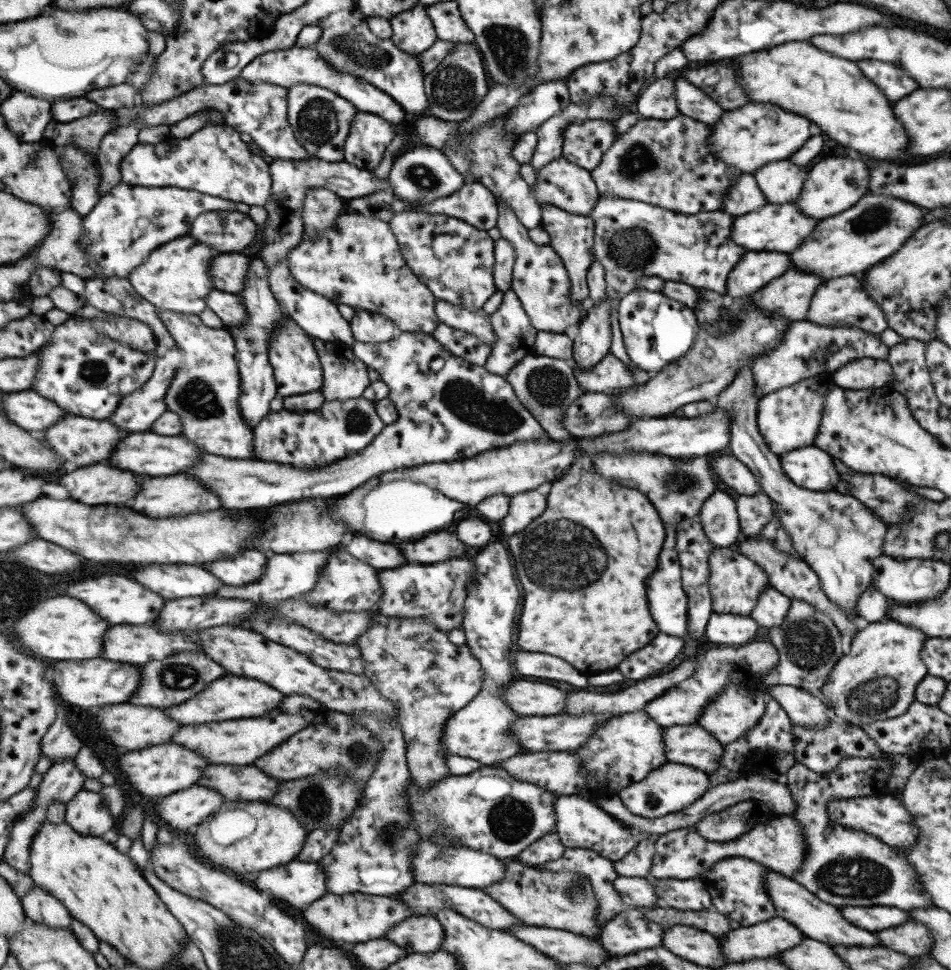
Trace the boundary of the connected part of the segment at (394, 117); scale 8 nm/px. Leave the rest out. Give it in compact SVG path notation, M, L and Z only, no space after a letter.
M294 45L291 48L267 51L264 54L257 55L239 71L238 75L247 82L269 82L284 89L293 84L307 84L324 88L351 102L359 112L374 114L392 125L396 124L400 128L403 127L408 115L400 104L397 104L388 94L385 94L382 90L377 90L362 78L348 72L338 72L338 70L333 70L333 67L317 54L313 45L308 47Z

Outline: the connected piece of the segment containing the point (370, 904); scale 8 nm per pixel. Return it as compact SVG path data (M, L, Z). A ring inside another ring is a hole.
M350 893L342 896L325 894L323 898L311 902L301 912L303 922L335 946L345 946L345 942L354 945L358 942L379 938L393 925L397 925L404 918L412 915L415 913L412 913L409 907L403 905L403 901L399 901L395 897L379 897L362 893Z

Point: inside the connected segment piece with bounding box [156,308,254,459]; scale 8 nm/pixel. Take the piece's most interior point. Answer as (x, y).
(204, 394)

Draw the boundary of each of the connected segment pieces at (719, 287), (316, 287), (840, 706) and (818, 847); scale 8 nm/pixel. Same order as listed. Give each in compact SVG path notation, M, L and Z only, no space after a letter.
M598 197L588 215L594 222L592 238L594 260L603 267L607 288L615 290L619 298L635 288L635 280L640 276L657 276L663 281L682 282L696 288L712 290L725 298L727 275L747 251L731 240L730 226L735 216L722 210L686 215L646 202Z
M344 209L335 219L335 222L329 228L326 228L322 234L318 234L316 238L303 239L298 246L292 248L286 258L286 262L290 275L307 290L324 296L335 305L345 304L345 306L350 306L354 310L366 310L368 313L376 312L377 314L387 316L399 332L430 333L433 332L433 329L438 325L438 318L434 313L434 302L436 301L436 298L406 265L403 255L400 253L399 245L397 244L389 225L377 218L373 218L372 216L363 216L359 213L349 212Z
M894 619L863 623L850 642L849 653L841 655L833 665L818 695L834 714L836 720L849 725L865 724L876 720L893 719L903 714L914 701L914 690L927 675L920 658L923 641L927 638L915 627L907 627Z
M882 752L876 758L846 756L834 770L824 774L817 774L795 761L785 774L784 782L795 805L791 815L803 831L805 841L801 870L792 879L821 902L837 908L891 906L905 912L935 908L901 852L863 831L831 822L826 813L827 803L835 799L899 796L888 778L892 769L888 755Z

